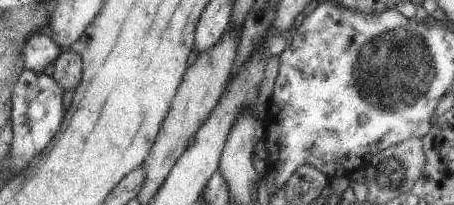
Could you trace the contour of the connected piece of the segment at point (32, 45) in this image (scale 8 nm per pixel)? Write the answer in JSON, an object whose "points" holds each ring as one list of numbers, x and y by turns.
{"points":[[36,32,23,42,23,68,40,72,62,49,46,34]]}

